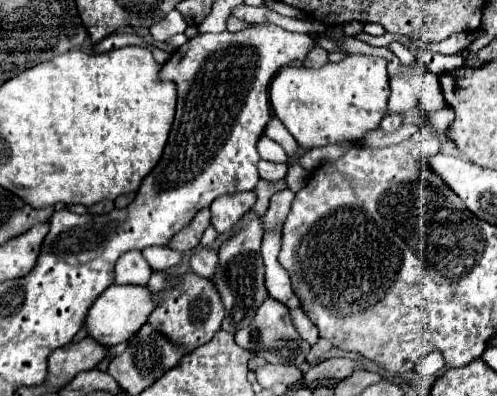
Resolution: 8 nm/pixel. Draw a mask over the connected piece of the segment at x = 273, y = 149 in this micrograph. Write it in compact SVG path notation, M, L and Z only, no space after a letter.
M263 135L257 143L257 151L259 151L259 156L263 160L275 162L275 163L287 163L287 153L285 149L275 143L273 139L269 139L267 135Z

